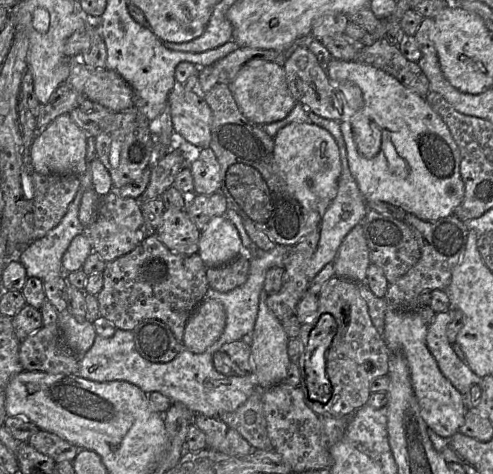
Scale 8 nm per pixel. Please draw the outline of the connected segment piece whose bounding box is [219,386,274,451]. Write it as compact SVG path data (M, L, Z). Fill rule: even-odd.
M257 386L245 403L233 412L222 414L219 419L236 430L252 447L263 451L274 451L263 412L263 390Z

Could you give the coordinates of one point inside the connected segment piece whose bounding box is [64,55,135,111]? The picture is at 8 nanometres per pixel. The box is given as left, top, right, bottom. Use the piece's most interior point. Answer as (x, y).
(108, 89)

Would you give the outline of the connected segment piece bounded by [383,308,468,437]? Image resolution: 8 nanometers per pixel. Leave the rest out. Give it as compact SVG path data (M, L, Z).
M389 308L385 314L383 338L390 353L400 352L407 360L412 387L420 406L420 413L428 429L441 437L459 432L468 410L463 395L443 375L426 344L428 326L418 311L397 311Z

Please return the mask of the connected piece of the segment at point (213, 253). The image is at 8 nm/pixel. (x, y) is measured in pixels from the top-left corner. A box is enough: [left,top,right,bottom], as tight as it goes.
[198,215,245,267]

